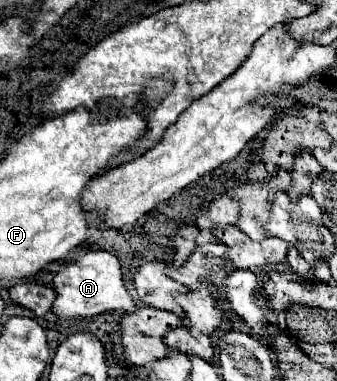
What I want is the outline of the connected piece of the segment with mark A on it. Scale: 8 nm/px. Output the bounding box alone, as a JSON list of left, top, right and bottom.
[50,251,136,319]

